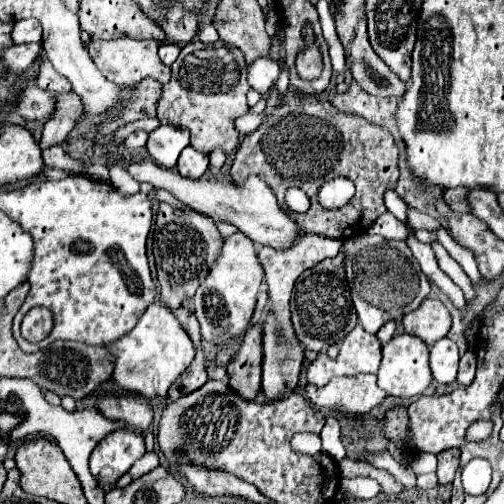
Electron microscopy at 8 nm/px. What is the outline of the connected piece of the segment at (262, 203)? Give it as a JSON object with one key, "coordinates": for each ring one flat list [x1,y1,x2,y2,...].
{"coordinates":[[135,162,135,164,125,164,125,166,133,180,149,182,157,188,169,190,181,202,189,204,193,210,205,216,211,216,213,220,225,220,225,222,235,224,255,244,273,246,273,248,289,248,293,244,293,238,301,234,297,224,293,224,293,220,277,206,273,192,259,176,249,176,243,186,235,186,229,182,217,182,217,180,207,180,207,178,185,180,175,170,165,170,153,162]]}

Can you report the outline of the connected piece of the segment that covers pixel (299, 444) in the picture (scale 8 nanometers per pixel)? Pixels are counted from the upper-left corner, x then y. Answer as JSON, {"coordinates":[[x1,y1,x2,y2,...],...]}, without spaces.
{"coordinates":[[305,432,297,434,297,436,293,436,291,444,293,444,293,450,305,452,305,454,311,454,311,456,321,452,321,438,315,436,315,434,305,434]]}

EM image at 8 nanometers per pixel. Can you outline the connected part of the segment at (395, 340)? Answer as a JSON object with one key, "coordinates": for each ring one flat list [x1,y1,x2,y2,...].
{"coordinates":[[411,334,393,336,387,346,383,346,383,360,377,372,377,386,385,390,391,396,397,398,415,398,421,396,423,390,431,382,431,370,429,370,429,348,423,340]]}

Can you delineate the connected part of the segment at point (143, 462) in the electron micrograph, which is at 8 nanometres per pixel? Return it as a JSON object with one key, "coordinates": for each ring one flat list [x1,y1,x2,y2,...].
{"coordinates":[[145,452,145,456,141,460,137,460,137,464,133,464,133,468,129,472,125,472,125,476,121,476,121,480,117,480,119,488,125,488,127,484,131,484,133,480,141,478,143,474,155,470,159,466,159,458,155,452]]}

